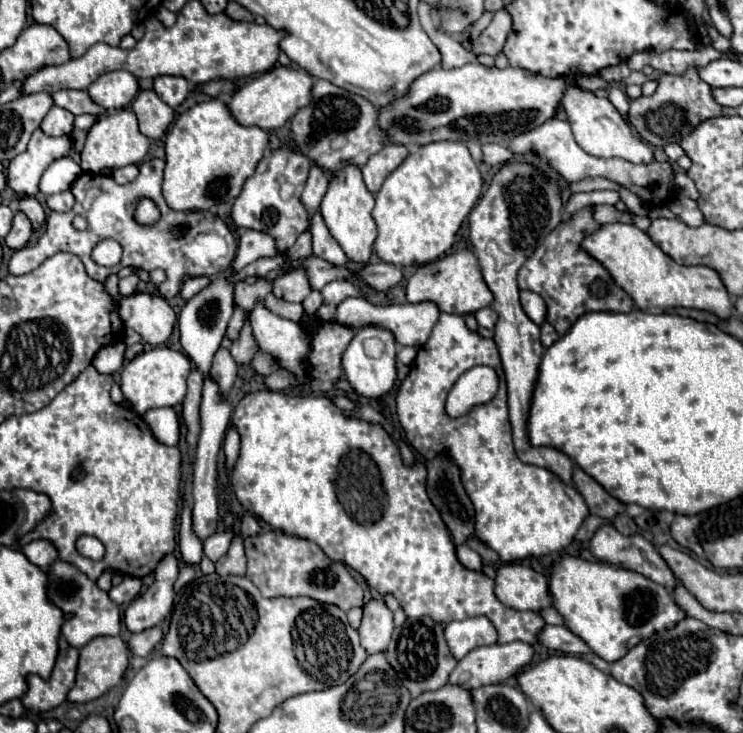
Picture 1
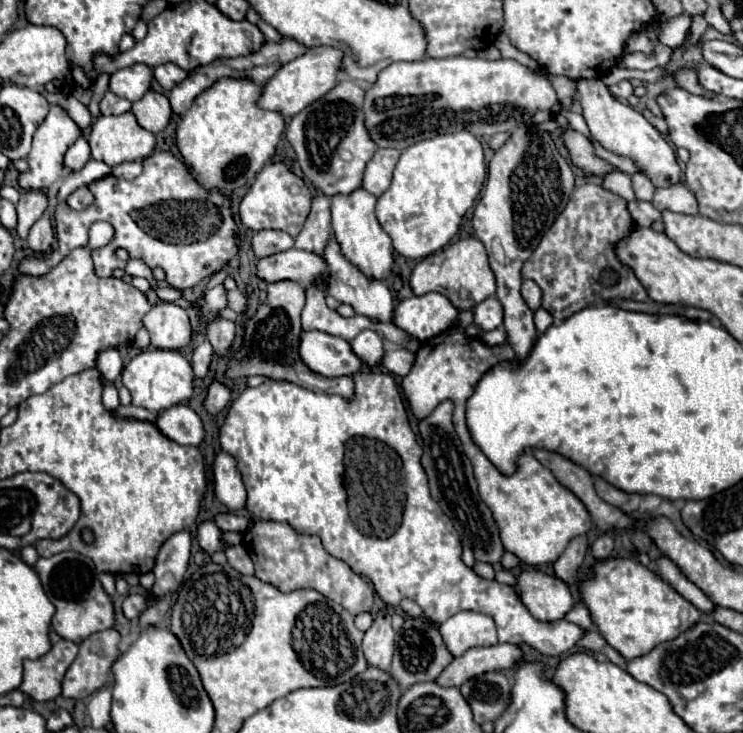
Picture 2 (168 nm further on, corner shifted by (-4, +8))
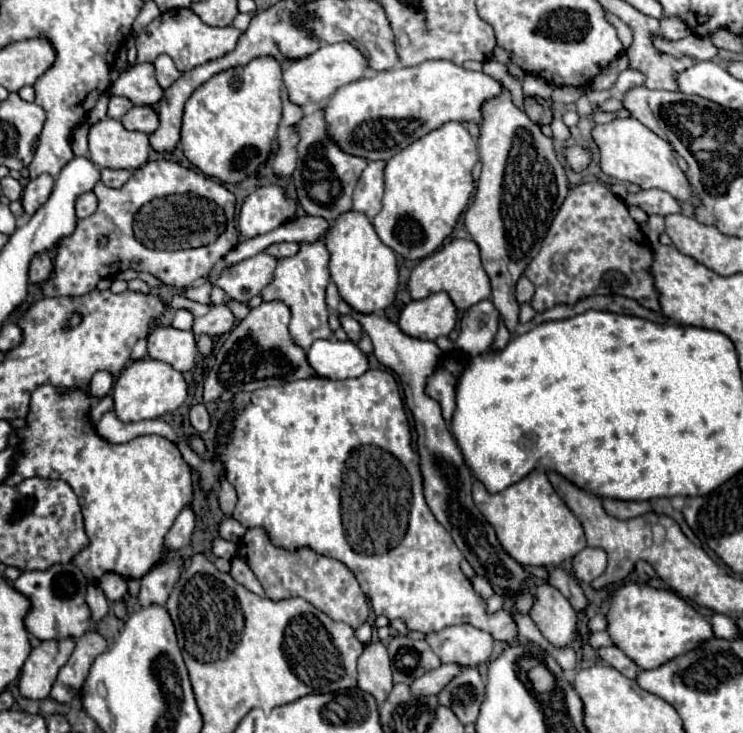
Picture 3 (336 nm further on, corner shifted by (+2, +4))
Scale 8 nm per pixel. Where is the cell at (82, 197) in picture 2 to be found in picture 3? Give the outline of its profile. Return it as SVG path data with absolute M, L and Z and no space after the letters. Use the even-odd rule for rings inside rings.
M83 193L83 195L77 199L75 209L77 209L77 217L79 217L79 219L93 215L95 209L97 209L97 197L95 197L95 193Z

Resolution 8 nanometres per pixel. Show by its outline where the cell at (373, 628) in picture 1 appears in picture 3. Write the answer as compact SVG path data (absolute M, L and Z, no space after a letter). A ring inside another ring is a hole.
M383 643L365 645L365 651L357 661L357 673L359 673L359 689L373 695L381 705L393 687L387 647Z

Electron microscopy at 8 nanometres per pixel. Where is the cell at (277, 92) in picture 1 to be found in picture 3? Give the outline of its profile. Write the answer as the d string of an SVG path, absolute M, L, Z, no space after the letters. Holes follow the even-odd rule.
M343 41L343 43L323 43L319 47L319 51L303 57L303 59L295 59L291 61L289 67L285 67L283 71L283 83L289 91L289 97L293 103L299 103L301 107L309 105L309 103L323 103L327 101L339 87L359 81L367 75L369 65L367 65L367 57L353 47L351 43Z

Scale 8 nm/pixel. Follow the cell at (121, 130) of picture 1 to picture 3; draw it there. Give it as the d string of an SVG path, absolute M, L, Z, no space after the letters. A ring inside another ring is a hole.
M107 117L95 123L89 131L89 159L99 167L109 169L129 169L135 171L147 163L149 157L149 137L139 131L127 131L119 121Z

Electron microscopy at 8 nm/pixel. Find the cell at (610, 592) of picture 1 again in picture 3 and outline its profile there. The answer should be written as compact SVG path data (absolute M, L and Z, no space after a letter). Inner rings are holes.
M627 583L615 591L607 621L607 631L613 643L625 655L631 655L631 659L635 659L635 663L639 663L643 669L657 669L715 637L711 623L677 593L653 589L641 583Z

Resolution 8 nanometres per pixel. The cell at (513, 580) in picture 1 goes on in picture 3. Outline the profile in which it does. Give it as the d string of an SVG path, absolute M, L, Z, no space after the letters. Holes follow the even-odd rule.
M547 583L537 587L537 603L531 609L531 619L541 635L557 649L571 645L577 637L577 613L571 603Z

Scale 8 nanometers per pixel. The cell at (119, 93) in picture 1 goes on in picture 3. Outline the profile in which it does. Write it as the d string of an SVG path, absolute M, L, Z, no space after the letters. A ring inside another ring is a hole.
M139 63L135 69L123 71L119 79L109 87L111 95L123 95L135 105L155 105L163 97L163 89L155 79L153 63Z

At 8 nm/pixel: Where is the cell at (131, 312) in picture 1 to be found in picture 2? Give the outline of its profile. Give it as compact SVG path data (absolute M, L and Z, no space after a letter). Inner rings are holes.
M175 303L153 305L143 317L143 325L151 335L151 347L157 349L181 349L191 339L189 317Z

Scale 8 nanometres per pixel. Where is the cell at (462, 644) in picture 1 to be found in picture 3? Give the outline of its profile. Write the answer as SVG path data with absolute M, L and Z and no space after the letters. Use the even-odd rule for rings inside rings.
M471 625L429 633L427 643L439 655L441 663L455 663L459 667L477 667L489 661L493 649L493 637Z

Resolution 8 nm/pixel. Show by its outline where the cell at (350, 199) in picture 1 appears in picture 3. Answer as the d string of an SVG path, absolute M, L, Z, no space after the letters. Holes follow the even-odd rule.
M349 211L347 215L339 215L339 219L327 231L325 245L329 249L331 281L337 285L339 295L355 313L379 313L393 303L399 277L397 257L393 249L383 245L371 221L363 213Z

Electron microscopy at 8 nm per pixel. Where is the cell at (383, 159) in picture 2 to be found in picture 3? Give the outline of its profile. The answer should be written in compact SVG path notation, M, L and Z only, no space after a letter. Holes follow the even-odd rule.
M369 161L353 193L353 211L365 213L369 219L373 219L381 211L383 167L383 161Z

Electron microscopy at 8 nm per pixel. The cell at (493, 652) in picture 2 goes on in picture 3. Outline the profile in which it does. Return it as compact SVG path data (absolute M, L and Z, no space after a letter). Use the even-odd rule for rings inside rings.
M441 665L433 671L427 671L425 675L421 675L419 679L415 679L409 689L413 695L437 695L457 673L461 671L461 667L455 665Z

